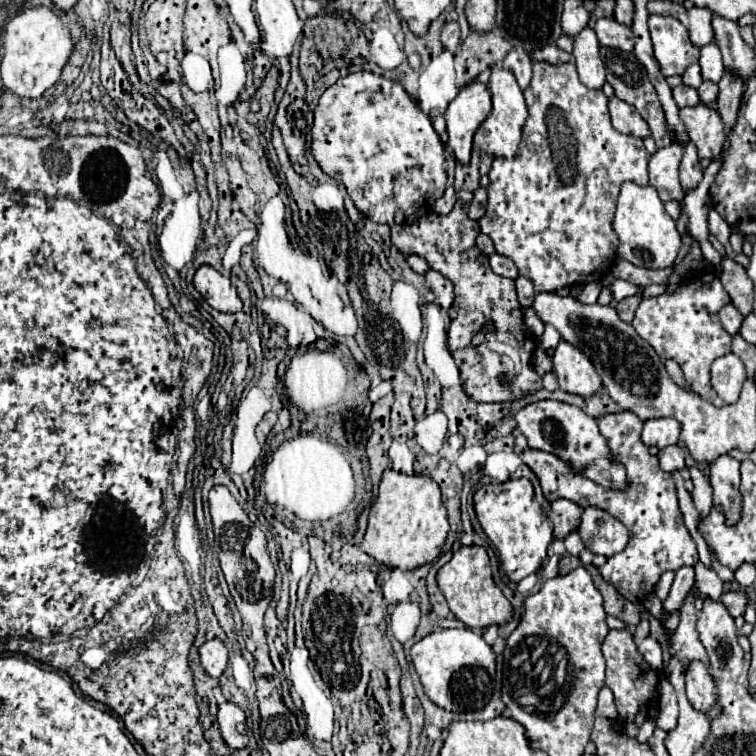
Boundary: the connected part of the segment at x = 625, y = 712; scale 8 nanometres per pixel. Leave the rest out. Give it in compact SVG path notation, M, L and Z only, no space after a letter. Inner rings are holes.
M610 629L610 633L606 635L606 639L602 643L602 653L606 659L606 685L614 691L620 719L624 723L630 723L630 721L634 721L636 713L640 709L648 709L650 701L656 697L656 691L658 691L656 671L650 665L646 665L646 661L638 653L630 631Z

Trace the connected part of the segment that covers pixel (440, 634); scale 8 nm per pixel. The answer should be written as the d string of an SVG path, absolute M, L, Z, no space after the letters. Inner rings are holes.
M440 629L428 633L412 645L410 657L424 685L424 693L438 707L454 713L480 711L488 705L494 691L496 655L482 635L472 629Z

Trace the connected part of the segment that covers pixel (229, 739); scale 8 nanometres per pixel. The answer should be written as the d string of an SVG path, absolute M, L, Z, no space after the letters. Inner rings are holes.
M220 703L218 705L218 723L224 741L232 749L244 749L248 743L248 733L246 733L246 717L240 707L234 703Z

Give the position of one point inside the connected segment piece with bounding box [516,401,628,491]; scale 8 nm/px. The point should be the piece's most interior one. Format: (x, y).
(564, 430)

